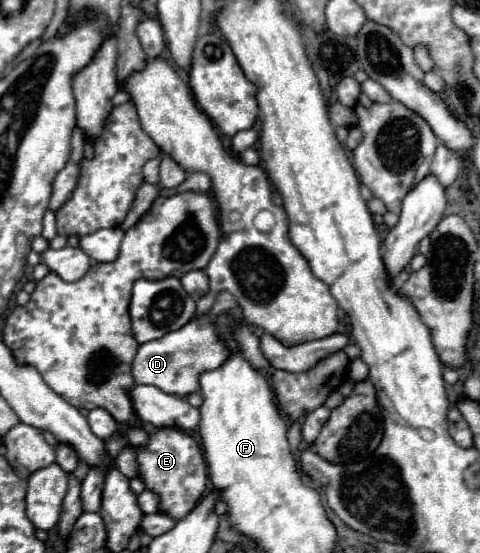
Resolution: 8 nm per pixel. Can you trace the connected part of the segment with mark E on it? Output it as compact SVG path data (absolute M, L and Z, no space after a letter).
M160 427L148 437L144 447L136 447L136 463L138 463L138 477L144 481L146 489L154 491L160 497L160 511L182 519L206 491L208 483L208 467L200 445L192 435L180 431L176 427Z

